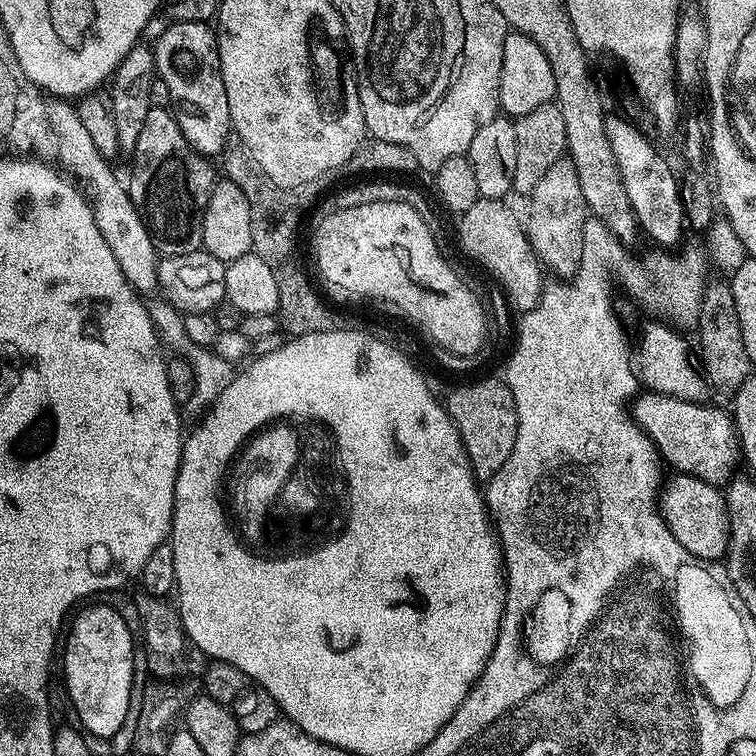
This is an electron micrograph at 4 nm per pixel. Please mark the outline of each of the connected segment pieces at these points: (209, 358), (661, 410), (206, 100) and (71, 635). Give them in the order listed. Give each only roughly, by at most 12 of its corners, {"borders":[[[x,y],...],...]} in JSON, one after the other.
{"borders":[[[162,298],[146,305],[157,339],[194,372],[194,392],[180,408],[195,427],[236,372],[194,340],[183,313]],[[645,391],[634,419],[677,473],[727,485],[729,413]],[[172,22],[156,76],[205,158],[231,133],[220,45],[207,23]],[[81,607],[64,644],[79,727],[111,738],[130,706],[134,633]]]}

